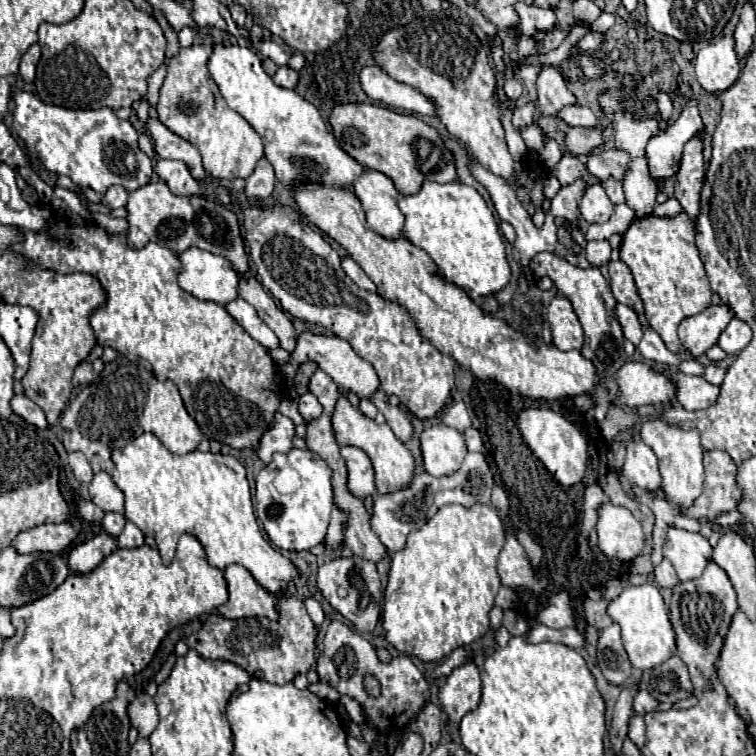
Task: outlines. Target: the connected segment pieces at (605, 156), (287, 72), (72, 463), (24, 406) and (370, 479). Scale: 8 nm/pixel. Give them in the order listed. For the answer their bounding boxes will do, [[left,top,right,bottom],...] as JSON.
[[587,149,627,181],[273,67,299,89],[69,453,93,485],[11,395,47,429],[341,447,375,499]]

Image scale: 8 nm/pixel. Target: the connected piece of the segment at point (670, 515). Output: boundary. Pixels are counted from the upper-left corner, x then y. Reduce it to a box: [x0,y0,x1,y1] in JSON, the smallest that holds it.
[635,489,701,565]

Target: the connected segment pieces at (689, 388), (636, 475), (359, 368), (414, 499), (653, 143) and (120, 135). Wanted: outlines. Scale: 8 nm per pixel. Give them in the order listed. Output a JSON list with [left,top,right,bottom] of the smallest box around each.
[[661,369,719,411],[623,433,661,491],[277,331,379,399],[371,453,495,553],[647,99,703,181],[13,91,153,193]]

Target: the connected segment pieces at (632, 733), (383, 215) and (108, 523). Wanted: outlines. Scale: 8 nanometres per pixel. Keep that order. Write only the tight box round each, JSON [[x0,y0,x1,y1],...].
[[629,715,645,747],[353,169,405,239],[103,513,125,537]]

